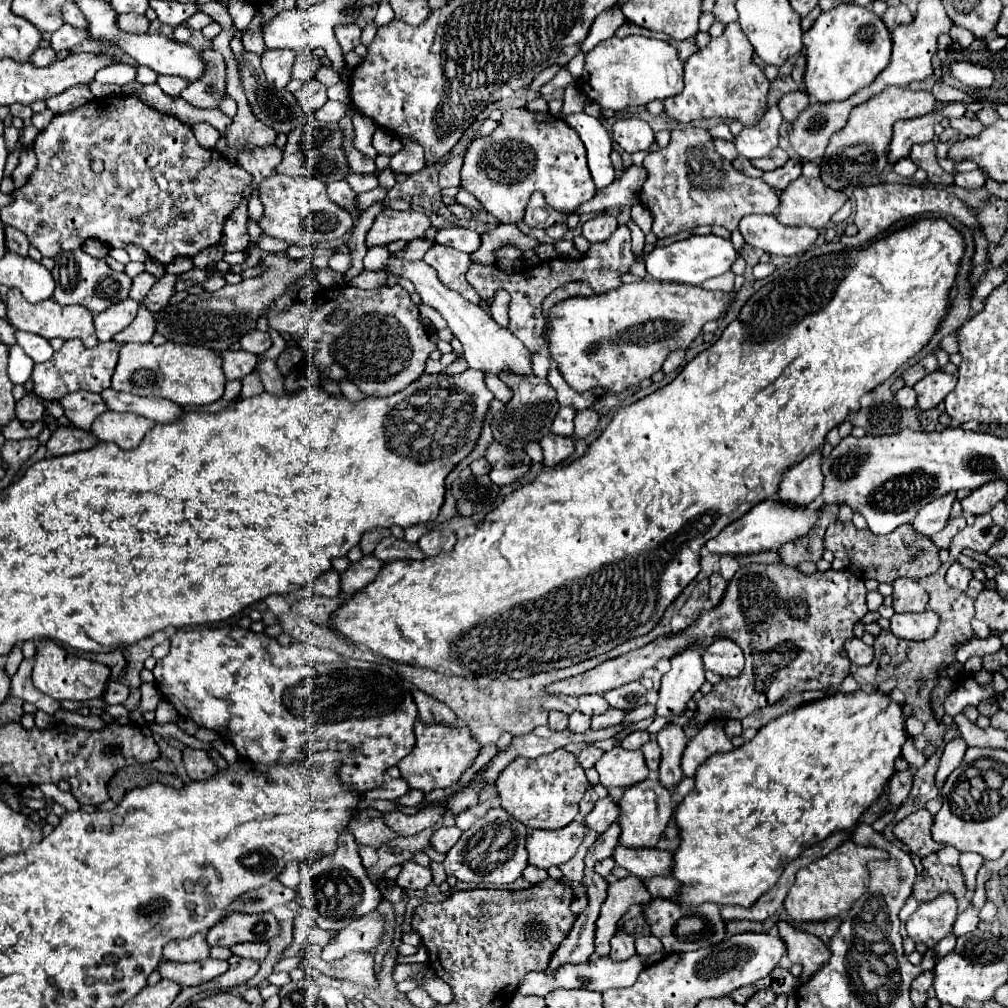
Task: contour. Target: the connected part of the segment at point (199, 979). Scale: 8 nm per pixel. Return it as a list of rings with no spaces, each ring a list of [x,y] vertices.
[[[204,959],[194,963],[176,963],[176,961],[160,961],[158,973],[164,979],[172,979],[182,987],[196,987],[202,983],[208,983],[210,979],[222,975],[228,969],[226,961],[218,959]]]

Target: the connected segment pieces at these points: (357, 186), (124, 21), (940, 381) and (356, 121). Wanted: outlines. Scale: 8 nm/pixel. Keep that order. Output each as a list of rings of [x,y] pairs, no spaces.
[[[350,173],[346,177],[346,181],[350,183],[350,187],[356,191],[356,193],[366,193],[366,191],[372,191],[374,187],[378,187],[378,179],[376,175],[356,175],[356,173]]]
[[[118,15],[118,25],[126,33],[146,33],[150,21],[144,15]]]
[[[934,371],[914,385],[916,403],[920,409],[932,409],[944,401],[944,397],[956,387],[956,375]]]
[[[360,113],[352,115],[352,125],[354,125],[354,145],[366,157],[375,159],[378,152],[372,147],[372,133],[376,131],[376,125],[368,117],[362,117]]]

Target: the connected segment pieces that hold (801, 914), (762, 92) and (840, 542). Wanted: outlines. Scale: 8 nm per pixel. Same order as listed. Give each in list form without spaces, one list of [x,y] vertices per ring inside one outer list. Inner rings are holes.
[[[848,839],[844,845],[840,845],[826,857],[812,861],[808,867],[796,873],[796,881],[784,899],[786,913],[796,921],[820,921],[820,919],[832,919],[836,915],[842,915],[852,907],[852,903],[856,903],[866,893],[868,887],[866,863],[884,857],[886,855],[882,853],[882,849],[864,847]]]
[[[738,21],[726,25],[726,31],[718,37],[712,39],[704,49],[696,51],[692,57],[688,57],[684,65],[684,89],[676,97],[668,97],[664,101],[664,111],[668,117],[676,119],[678,123],[690,123],[698,121],[704,117],[732,117],[740,121],[744,127],[754,125],[762,117],[762,109],[766,105],[766,93],[770,87],[770,81],[764,77],[762,69],[752,63],[752,45],[746,39]]]
[[[832,523],[824,535],[824,547],[842,559],[856,577],[876,579],[878,583],[892,583],[898,577],[920,579],[934,573],[940,567],[938,547],[928,539],[918,535],[910,525],[900,525],[888,535],[874,535],[872,531],[856,531],[852,523]]]

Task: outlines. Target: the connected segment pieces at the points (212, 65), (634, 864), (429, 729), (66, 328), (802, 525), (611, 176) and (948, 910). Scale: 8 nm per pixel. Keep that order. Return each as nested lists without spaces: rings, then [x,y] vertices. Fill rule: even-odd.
[[[208,49],[202,51],[202,61],[206,65],[204,77],[200,81],[192,81],[180,97],[186,99],[194,107],[202,109],[218,109],[220,101],[228,97],[226,93],[226,63],[220,51]]]
[[[616,845],[612,859],[618,867],[628,869],[636,877],[654,877],[654,875],[668,875],[672,867],[672,853],[660,849],[624,849]]]
[[[416,721],[416,747],[414,751],[398,763],[402,779],[410,789],[418,789],[422,793],[430,793],[434,789],[448,789],[460,781],[462,773],[474,763],[480,753],[480,743],[470,733],[468,725],[452,727],[452,725],[424,725]]]
[[[10,289],[8,291],[8,299],[6,299],[6,317],[8,321],[20,329],[20,331],[28,331],[28,333],[36,333],[40,337],[46,339],[54,339],[54,337],[62,337],[62,339],[80,339],[86,347],[94,347],[98,343],[96,333],[94,333],[94,323],[92,323],[92,313],[88,309],[84,309],[82,305],[72,305],[72,307],[62,307],[52,299],[40,301],[40,303],[28,303],[22,293],[18,289]]]
[[[776,499],[760,501],[760,505],[754,505],[744,517],[736,519],[720,535],[710,539],[706,547],[716,555],[752,555],[758,551],[780,549],[786,543],[800,541],[814,527],[820,513],[822,513],[822,507],[808,505],[804,509],[792,509],[792,505],[784,505],[782,501],[776,501]]]
[[[574,113],[564,119],[576,133],[580,135],[586,151],[588,151],[588,167],[596,189],[604,189],[615,180],[615,169],[610,161],[612,141],[602,121],[590,117],[588,113]]]
[[[944,893],[934,901],[922,903],[906,921],[906,931],[914,943],[926,943],[928,947],[934,947],[950,933],[954,919],[956,899],[950,893]]]

